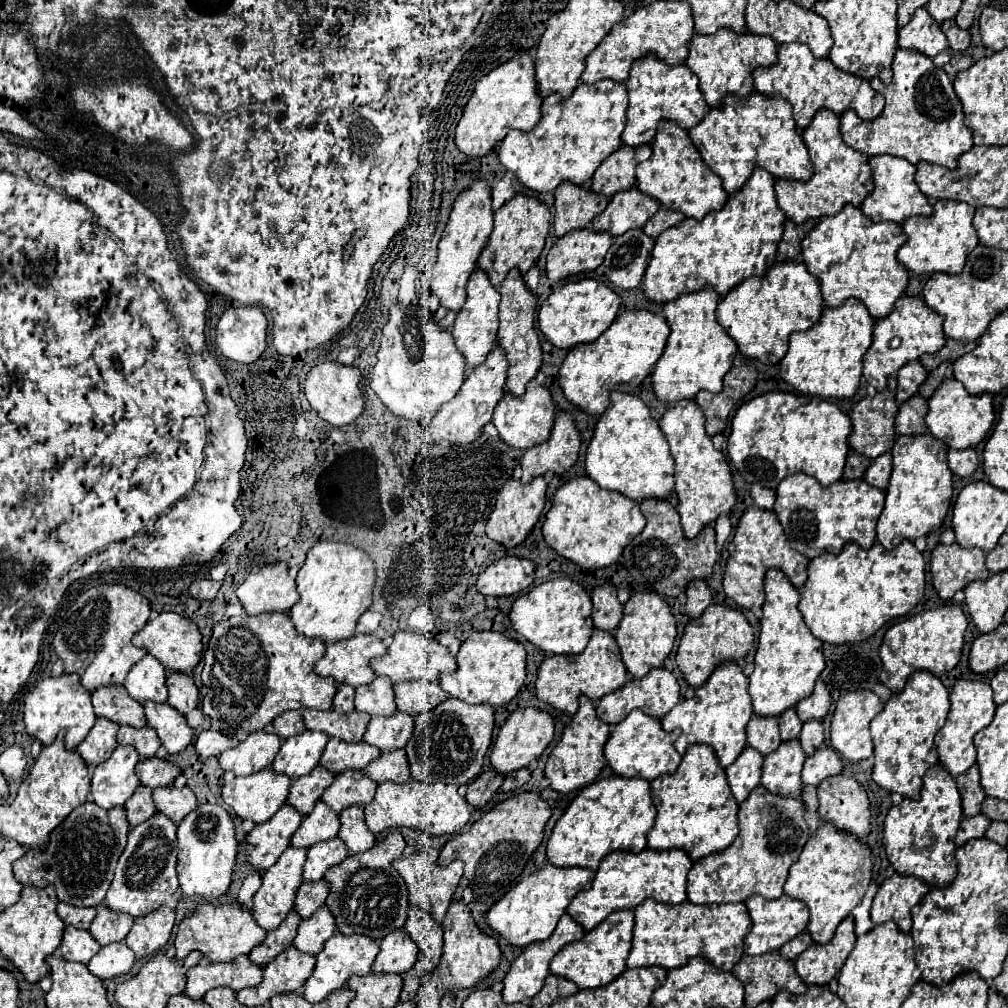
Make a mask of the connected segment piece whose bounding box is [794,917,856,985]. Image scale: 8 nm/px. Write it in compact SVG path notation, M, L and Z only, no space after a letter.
M846 917L832 941L820 945L820 943L812 943L796 961L796 971L802 977L804 983L808 985L828 985L842 969L848 953L852 951L856 941L856 933L854 933L854 919Z

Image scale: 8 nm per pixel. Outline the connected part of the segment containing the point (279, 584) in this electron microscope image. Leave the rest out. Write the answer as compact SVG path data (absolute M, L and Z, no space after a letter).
M284 561L252 567L236 595L248 615L266 611L288 613L288 609L300 599L296 583L290 577Z

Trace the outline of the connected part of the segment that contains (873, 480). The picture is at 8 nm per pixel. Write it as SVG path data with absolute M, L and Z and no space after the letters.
M886 451L886 453L878 455L876 459L872 459L870 467L864 473L864 481L874 487L886 489L888 479L890 479L890 471L892 471L892 455L890 455L890 451Z

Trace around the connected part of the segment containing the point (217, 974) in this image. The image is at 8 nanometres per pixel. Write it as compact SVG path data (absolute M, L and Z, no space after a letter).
M238 955L232 961L202 959L186 973L186 993L192 999L202 999L208 989L226 985L234 991L240 987L254 987L262 979L262 969L250 961L248 955Z

